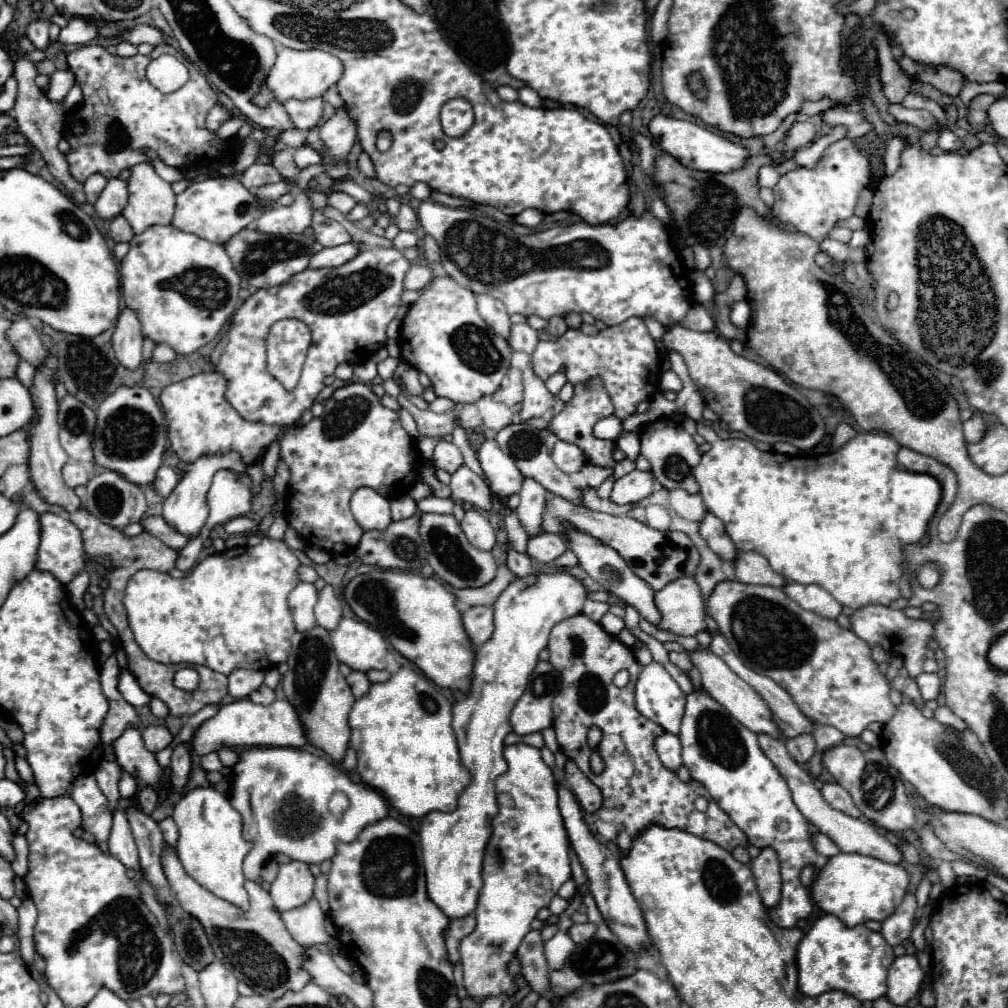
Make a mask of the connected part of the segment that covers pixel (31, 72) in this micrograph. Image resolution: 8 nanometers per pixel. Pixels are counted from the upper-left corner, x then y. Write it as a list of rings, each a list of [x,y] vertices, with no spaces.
[[[17,60],[15,62],[15,78],[19,82],[19,92],[17,92],[17,100],[15,100],[15,120],[19,124],[19,132],[43,154],[51,174],[67,188],[69,196],[83,204],[85,202],[85,194],[83,194],[83,184],[79,184],[71,174],[69,174],[69,166],[65,162],[65,156],[57,150],[57,142],[63,136],[63,124],[65,124],[65,108],[59,102],[51,102],[49,98],[45,98],[41,94],[41,90],[35,86],[35,64],[29,60]]]

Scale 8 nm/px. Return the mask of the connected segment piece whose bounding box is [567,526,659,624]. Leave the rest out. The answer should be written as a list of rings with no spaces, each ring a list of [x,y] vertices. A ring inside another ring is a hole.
[[[567,526],[567,536],[569,536],[569,540],[567,540],[569,550],[575,552],[575,556],[579,558],[579,564],[583,566],[583,570],[585,570],[591,578],[595,578],[605,590],[609,590],[609,592],[613,592],[615,596],[619,596],[625,604],[635,606],[635,608],[639,610],[639,614],[641,614],[645,620],[649,620],[651,624],[657,624],[657,622],[659,622],[659,612],[657,612],[657,608],[655,608],[655,604],[653,604],[653,590],[651,590],[641,578],[637,578],[637,576],[631,572],[631,568],[625,564],[625,560],[623,560],[613,548],[601,544],[599,540],[595,540],[595,538],[591,538],[591,536],[587,536],[587,534],[583,534],[583,532],[571,528],[571,526]]]

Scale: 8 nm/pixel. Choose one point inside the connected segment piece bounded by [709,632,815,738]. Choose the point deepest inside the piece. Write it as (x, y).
(792, 722)

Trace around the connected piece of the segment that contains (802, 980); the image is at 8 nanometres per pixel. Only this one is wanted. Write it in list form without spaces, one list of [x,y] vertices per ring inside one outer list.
[[[823,914],[805,934],[797,950],[799,992],[819,996],[829,990],[843,990],[861,1002],[873,1002],[887,992],[887,970],[893,960],[893,948],[879,932],[867,930],[863,924],[849,928],[837,916]]]

